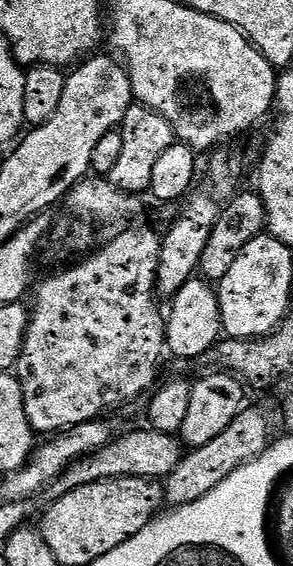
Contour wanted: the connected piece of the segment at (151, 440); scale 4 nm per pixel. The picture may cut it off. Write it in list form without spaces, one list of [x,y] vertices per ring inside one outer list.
[[[148,427],[137,429],[134,433],[125,433],[104,445],[98,453],[83,457],[69,465],[67,471],[57,481],[49,484],[47,497],[50,502],[60,499],[64,493],[70,493],[75,487],[95,483],[99,479],[119,479],[120,477],[146,477],[148,481],[161,481],[169,477],[175,467],[179,467],[183,456],[183,445],[174,434],[155,431]]]

